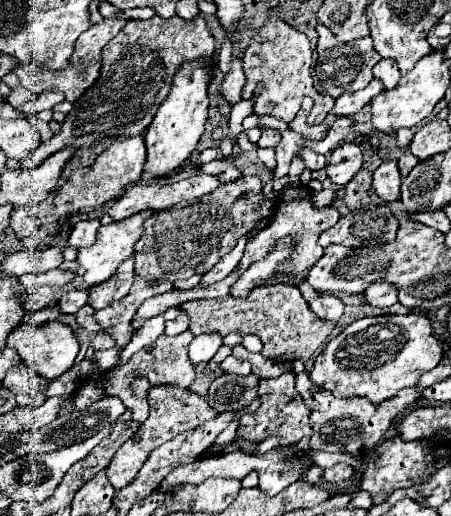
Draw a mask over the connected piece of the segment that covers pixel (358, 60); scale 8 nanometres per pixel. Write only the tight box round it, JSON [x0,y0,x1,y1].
[314,24,380,98]

